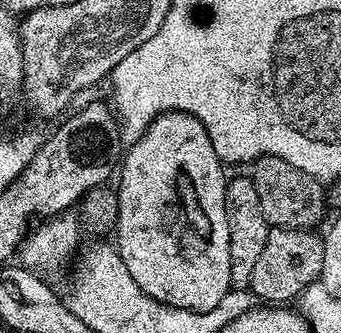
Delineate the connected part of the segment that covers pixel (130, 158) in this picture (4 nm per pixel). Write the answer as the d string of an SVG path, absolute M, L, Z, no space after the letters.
M165 111L158 115L151 124L145 129L145 133L140 139L134 140L126 148L122 156L121 164L123 168L118 168L119 183L119 212L117 213L117 225L113 232L113 243L117 248L121 261L125 261L125 269L129 269L129 277L137 281L137 285L149 297L153 297L158 303L164 303L166 307L176 307L186 311L208 311L213 309L225 297L225 293L232 290L231 274L229 273L229 217L225 209L225 193L229 182L228 176L223 176L225 164L222 159L217 157L217 153L211 144L209 133L205 125L196 115L191 115L187 111Z

